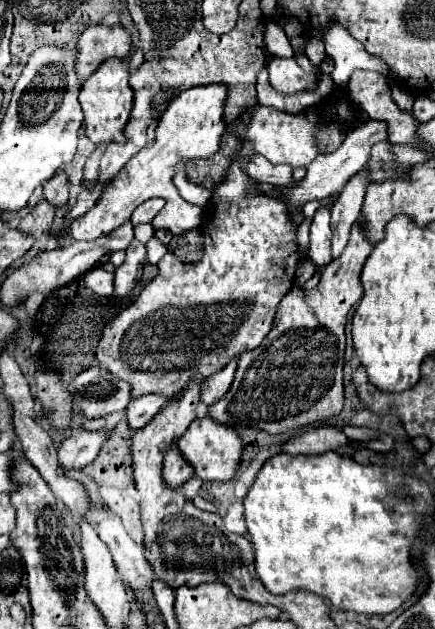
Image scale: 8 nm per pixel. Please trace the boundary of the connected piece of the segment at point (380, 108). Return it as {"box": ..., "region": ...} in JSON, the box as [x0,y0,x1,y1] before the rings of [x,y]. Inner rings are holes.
{"box":[349,71,419,147],"region":[[[355,71],[349,79],[349,93],[351,99],[369,115],[369,119],[383,121],[387,125],[387,139],[391,145],[405,145],[405,147],[419,147],[419,133],[417,133],[417,119],[409,113],[403,111],[391,97],[391,85],[385,81],[381,73],[367,73],[367,71]]]}

